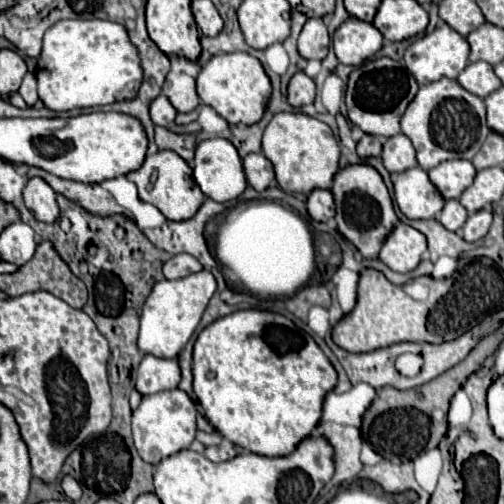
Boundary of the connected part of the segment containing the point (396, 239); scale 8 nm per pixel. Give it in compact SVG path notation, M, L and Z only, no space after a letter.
M398 224L386 238L380 260L394 272L414 270L426 252L426 236L408 224Z

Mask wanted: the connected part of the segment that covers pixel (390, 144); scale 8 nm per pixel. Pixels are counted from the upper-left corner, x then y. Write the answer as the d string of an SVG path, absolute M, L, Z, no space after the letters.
M396 134L382 140L382 164L390 174L414 168L418 162L410 138L406 138L404 134Z

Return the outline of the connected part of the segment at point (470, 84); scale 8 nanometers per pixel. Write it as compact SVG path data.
M488 62L468 64L464 68L464 72L458 76L458 82L462 88L466 88L468 92L472 92L480 98L490 96L494 90L498 90L502 86L502 82L498 82L498 76L494 74L494 70Z

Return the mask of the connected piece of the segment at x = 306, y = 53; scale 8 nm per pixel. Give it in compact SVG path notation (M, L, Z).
M310 18L300 32L298 52L302 58L324 60L330 48L330 36L320 18Z

